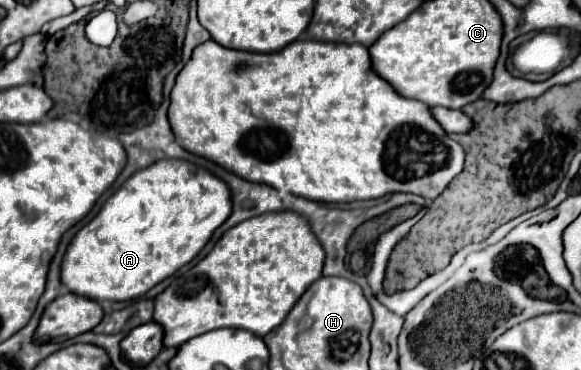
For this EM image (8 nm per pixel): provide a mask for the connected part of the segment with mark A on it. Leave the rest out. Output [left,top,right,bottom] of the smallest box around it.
[61,159,233,301]

